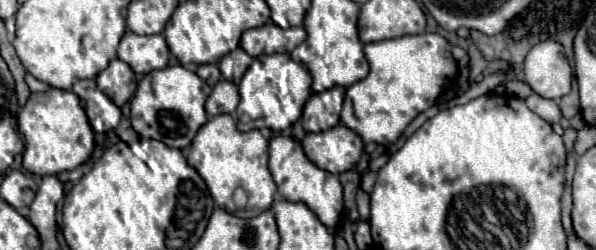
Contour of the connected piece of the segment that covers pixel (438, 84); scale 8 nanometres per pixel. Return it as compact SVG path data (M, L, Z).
M438 33L404 35L366 43L364 55L370 63L370 73L366 79L346 89L344 109L340 113L340 121L358 133L364 143L394 143L406 125L418 113L432 107L458 77L458 63L450 53L450 43Z

